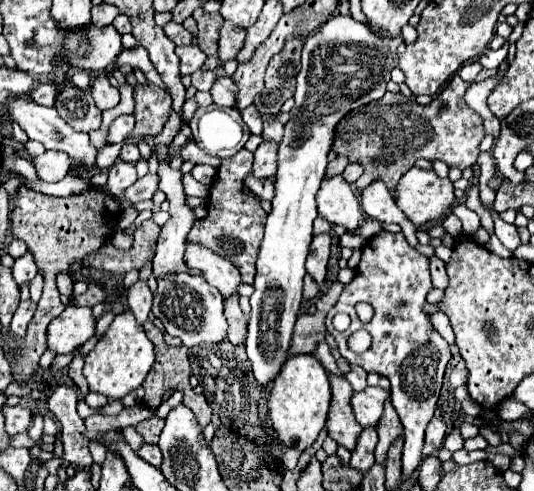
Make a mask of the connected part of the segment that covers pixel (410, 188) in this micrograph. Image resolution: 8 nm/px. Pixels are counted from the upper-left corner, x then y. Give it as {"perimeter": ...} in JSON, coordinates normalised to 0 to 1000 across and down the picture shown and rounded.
{"perimeter":[[[770,342],[743,379],[743,420],[777,456],[826,448],[852,420],[852,383],[841,363],[822,363],[811,346]]]}

